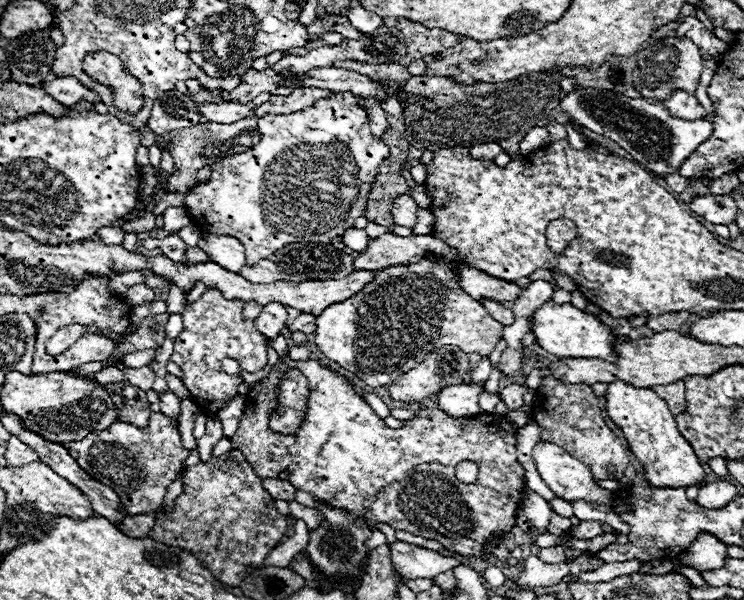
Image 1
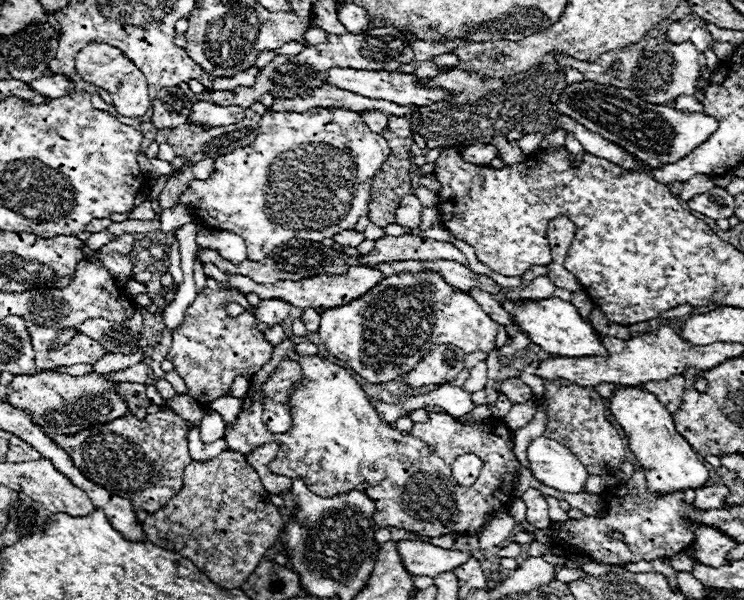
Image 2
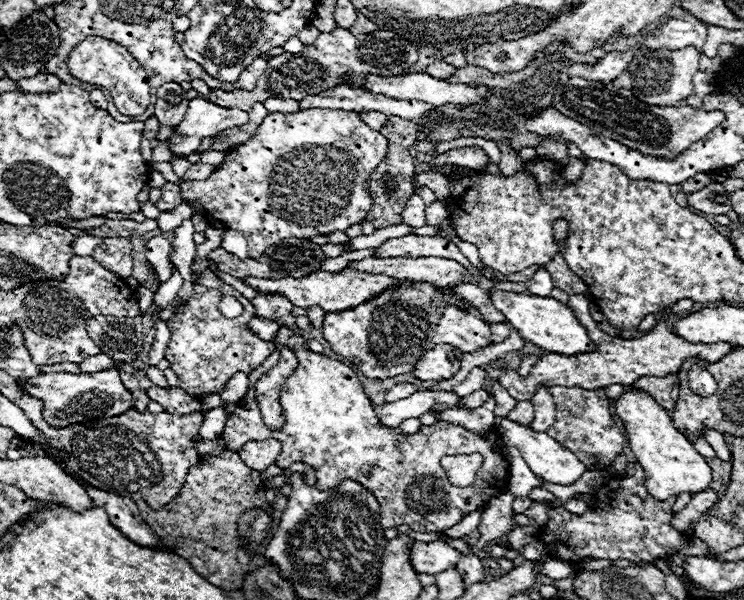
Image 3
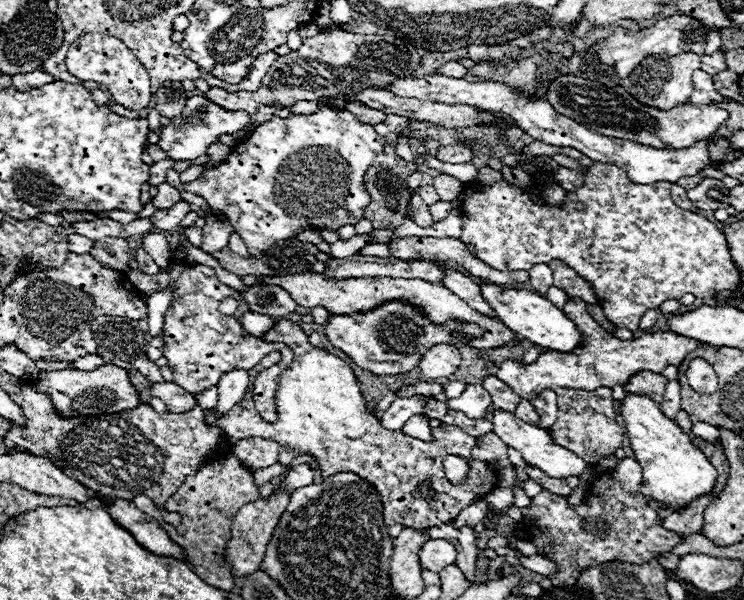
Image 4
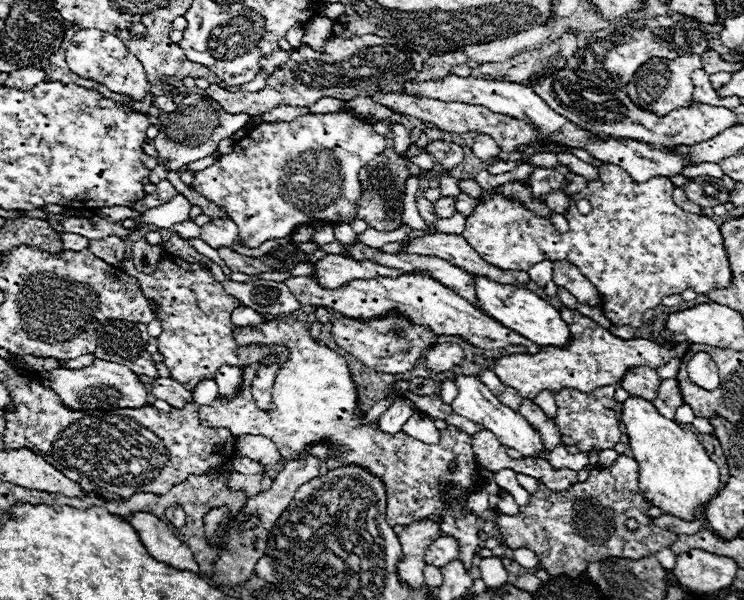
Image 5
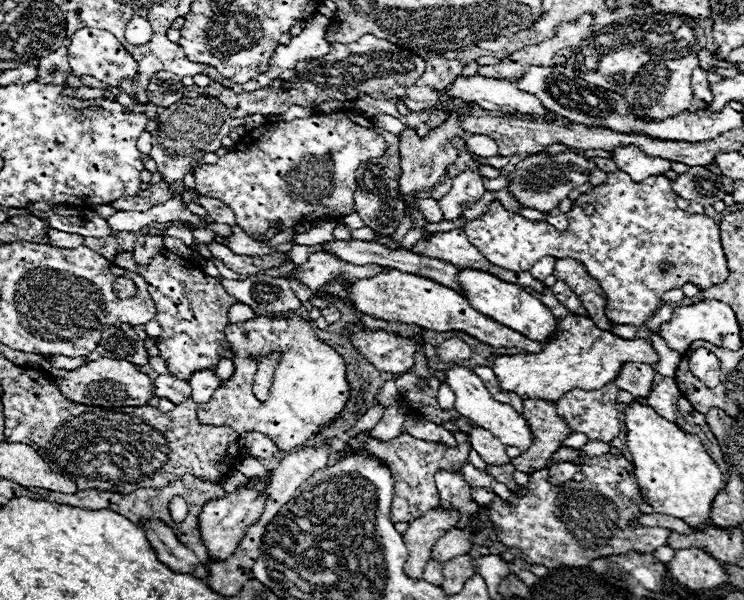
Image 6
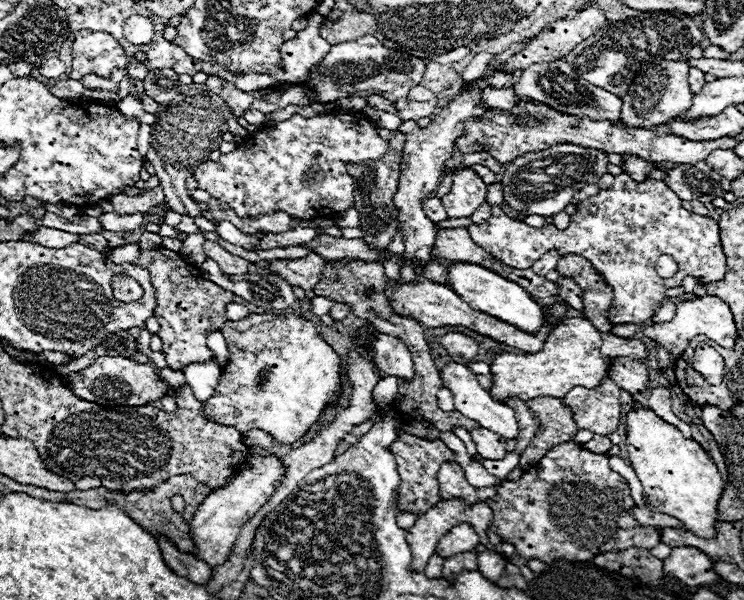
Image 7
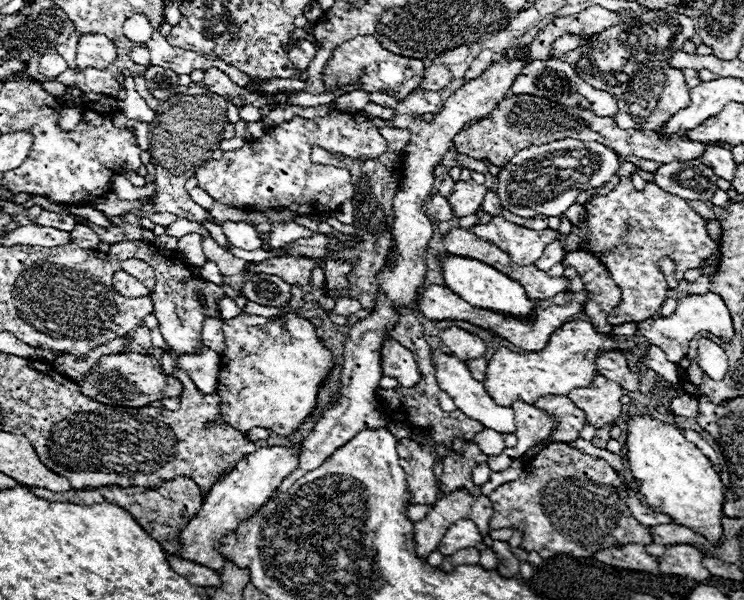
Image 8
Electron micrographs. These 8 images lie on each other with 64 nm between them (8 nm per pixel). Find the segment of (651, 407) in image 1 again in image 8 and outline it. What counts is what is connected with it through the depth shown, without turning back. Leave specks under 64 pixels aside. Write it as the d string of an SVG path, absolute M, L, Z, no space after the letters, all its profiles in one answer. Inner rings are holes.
M632 416L628 420L626 458L634 480L640 484L640 498L650 504L656 512L668 514L674 522L680 522L698 534L704 534L710 542L722 538L722 506L724 506L724 484L714 472L710 460L700 448L688 442L680 430L672 424L664 424L652 416Z

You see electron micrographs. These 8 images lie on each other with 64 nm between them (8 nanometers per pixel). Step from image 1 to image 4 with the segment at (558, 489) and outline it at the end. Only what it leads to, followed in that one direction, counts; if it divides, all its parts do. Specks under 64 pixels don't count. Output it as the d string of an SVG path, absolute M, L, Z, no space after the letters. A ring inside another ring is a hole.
M494 408L492 424L492 431L502 440L502 442L504 442L504 444L506 444L506 446L516 448L528 464L538 466L540 470L544 470L544 472L546 472L548 476L552 476L552 478L580 476L580 472L586 468L586 462L584 462L578 454L574 454L574 452L570 452L570 450L566 450L566 448L554 444L554 442L550 440L550 434L548 434L546 430L536 428L536 426L524 422L524 420L517 418L511 412Z

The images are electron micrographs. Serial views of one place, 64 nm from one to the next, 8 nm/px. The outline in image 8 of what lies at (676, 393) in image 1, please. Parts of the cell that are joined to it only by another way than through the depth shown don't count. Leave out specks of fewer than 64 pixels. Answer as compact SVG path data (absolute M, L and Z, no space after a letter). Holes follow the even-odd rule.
M600 350L600 354L596 356L596 366L600 370L602 376L606 376L608 380L618 382L622 388L626 390L638 390L638 376L630 370L628 360L624 358L624 354L620 352L608 352L608 350Z

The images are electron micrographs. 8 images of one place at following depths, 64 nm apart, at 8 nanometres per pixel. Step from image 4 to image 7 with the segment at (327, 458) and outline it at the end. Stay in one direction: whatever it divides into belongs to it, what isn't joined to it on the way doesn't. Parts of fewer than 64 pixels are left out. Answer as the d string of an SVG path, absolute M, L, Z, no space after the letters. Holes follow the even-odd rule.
M250 314L248 318L242 318L238 322L224 322L222 326L222 336L226 338L226 344L228 344L228 364L222 368L222 376L220 376L220 382L216 386L216 392L214 396L206 402L206 412L216 420L216 422L222 422L226 426L234 426L236 430L240 432L246 432L246 430L252 430L252 428L260 428L264 432L268 432L272 438L276 438L280 444L294 444L316 420L318 420L318 414L328 406L328 404L334 404L336 398L338 398L338 392L340 392L340 358L338 354L318 336L316 332L316 326L306 320L306 318L300 318L296 314L286 314L286 316L276 316L274 320L268 320L268 314ZM266 370L266 378L264 382L258 382L260 378L260 372ZM402 434L392 446L390 446L396 462L398 462L398 470L400 470L400 494L398 494L398 502L400 502L400 510L406 512L420 512L424 514L426 510L430 510L432 506L436 506L436 472L440 468L440 464L444 462L452 462L456 456L452 450L448 450L448 446L440 440L422 440L416 438L412 434Z

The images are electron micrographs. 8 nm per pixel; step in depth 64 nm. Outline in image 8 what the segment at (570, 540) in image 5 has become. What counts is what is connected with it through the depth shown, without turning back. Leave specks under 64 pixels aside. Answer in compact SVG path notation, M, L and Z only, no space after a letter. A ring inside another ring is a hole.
M556 442L540 450L536 458L526 460L518 480L506 482L490 494L490 502L494 508L490 528L498 530L498 528L510 526L514 530L522 530L524 532L522 548L528 552L536 550L544 560L554 554L570 554L574 558L588 558L602 548L610 548L618 544L642 544L642 546L652 544L648 528L642 526L638 520L634 520L628 512L626 490L628 486L606 460L582 454L570 448L568 444Z

